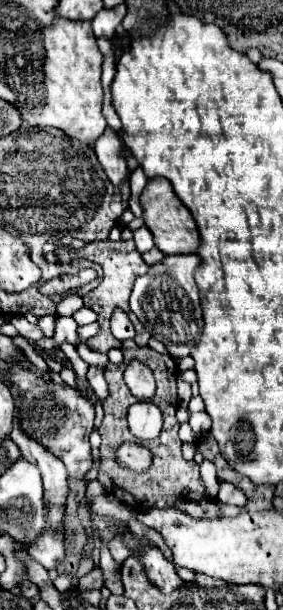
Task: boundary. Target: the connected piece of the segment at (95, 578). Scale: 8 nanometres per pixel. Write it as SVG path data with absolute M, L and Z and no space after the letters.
M96 566L90 574L86 574L86 576L80 580L78 590L74 590L74 594L76 594L76 592L86 592L86 590L100 590L102 586L104 586L102 568L100 568L100 566Z

